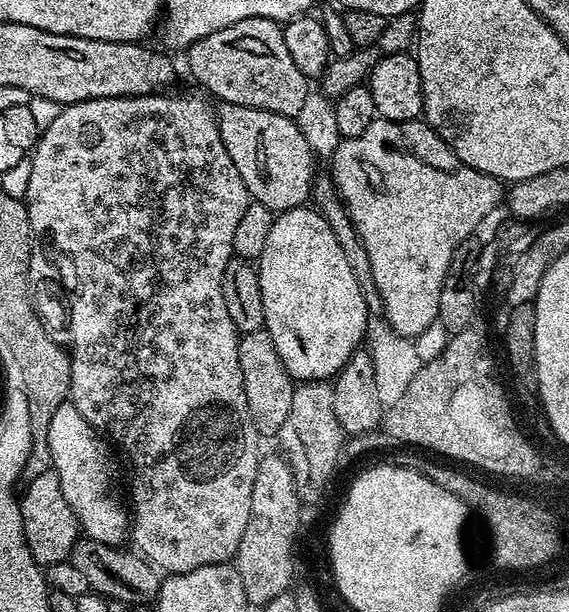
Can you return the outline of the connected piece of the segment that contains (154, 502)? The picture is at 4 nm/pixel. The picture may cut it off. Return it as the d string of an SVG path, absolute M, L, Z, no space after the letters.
M172 93L99 98L63 107L59 111L61 114L49 126L43 127L36 149L30 155L30 184L23 199L32 230L44 230L44 226L48 230L52 228L54 238L62 238L68 248L74 244L76 250L86 244L98 244L102 248L102 258L106 258L106 308L98 308L98 320L82 320L79 340L70 347L70 400L92 427L113 443L116 441L128 453L136 469L132 478L132 506L130 502L130 542L157 571L165 575L194 572L194 568L202 568L206 564L222 564L235 559L238 544L242 544L242 532L246 532L246 524L250 524L254 476L258 476L262 457L262 438L254 428L254 420L250 420L246 384L242 384L242 364L238 364L241 333L234 328L226 299L222 297L222 272L226 272L226 264L234 256L234 231L238 229L238 220L242 220L242 212L246 212L248 207L248 189L246 184L242 184L242 176L238 176L238 168L234 168L234 160L230 160L230 152L226 152L226 144L222 144L213 103L196 94Z

